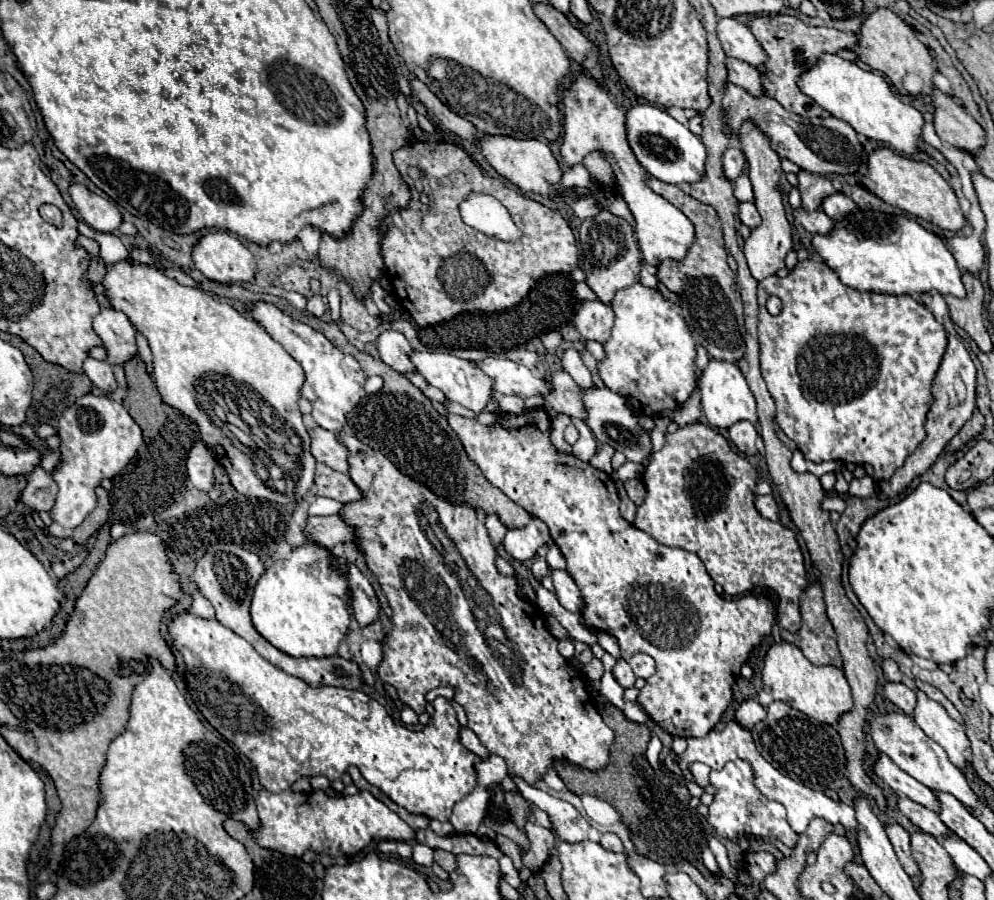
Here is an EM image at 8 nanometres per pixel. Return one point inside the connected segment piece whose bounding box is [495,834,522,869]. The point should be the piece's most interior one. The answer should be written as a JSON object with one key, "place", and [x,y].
{"place":[508,847]}

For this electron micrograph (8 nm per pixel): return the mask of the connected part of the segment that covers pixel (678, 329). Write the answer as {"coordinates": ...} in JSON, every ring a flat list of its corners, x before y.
{"coordinates":[[640,283,620,289,612,301,616,313,612,337,604,343,606,359,600,363,600,377,608,389,626,397,638,415,656,417,664,409,678,409,696,389,696,341,680,313,680,307,668,301,658,289,648,289]]}

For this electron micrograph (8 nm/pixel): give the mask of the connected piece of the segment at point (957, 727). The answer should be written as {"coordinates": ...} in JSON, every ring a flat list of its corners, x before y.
{"coordinates":[[914,689,914,691,918,695,918,703,914,709,916,725,948,753,950,761,958,769,964,769,968,765,966,751,970,749,970,741,964,733,964,727,960,723,956,723,944,711,942,705,928,699,920,689]]}

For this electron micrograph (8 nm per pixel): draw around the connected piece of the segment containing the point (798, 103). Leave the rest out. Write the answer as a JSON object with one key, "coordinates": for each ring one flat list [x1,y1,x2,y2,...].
{"coordinates":[[754,15,748,19,748,27,754,33,754,37,758,39,758,43,764,47,764,51,768,53,768,61,764,67,760,67,760,75,766,87,766,95,776,99,784,109,798,113,802,117,820,117,822,115,822,107,816,105,816,101,812,101,808,95,800,93,798,87,798,75,800,75,800,67,794,65,796,59,796,49,802,51,802,57,808,55,808,63,816,63,818,55,822,53,838,53,842,49,852,51,854,45,858,43,858,37,852,33,842,33,838,29,830,29,830,27,808,27,806,23,802,23,798,17,792,15]]}

